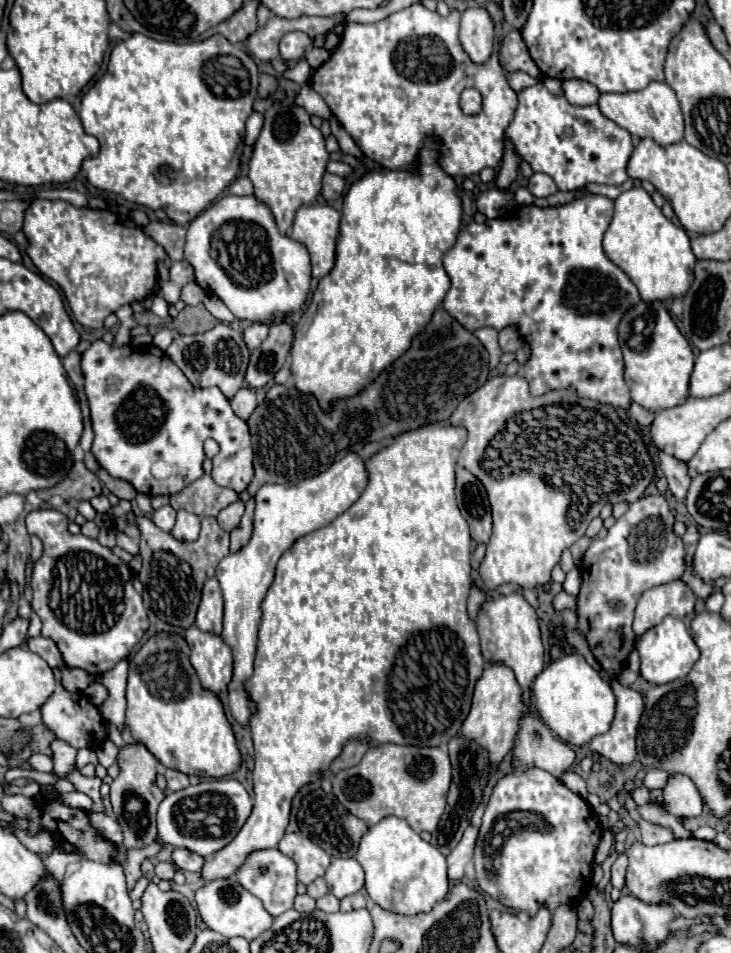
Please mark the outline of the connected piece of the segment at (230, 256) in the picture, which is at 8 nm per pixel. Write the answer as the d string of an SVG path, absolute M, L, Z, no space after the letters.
M222 196L196 216L188 226L184 258L194 266L198 286L208 294L216 294L240 320L270 322L288 312L296 312L304 306L310 290L312 276L306 248L296 240L282 236L268 206L258 202L254 196Z

